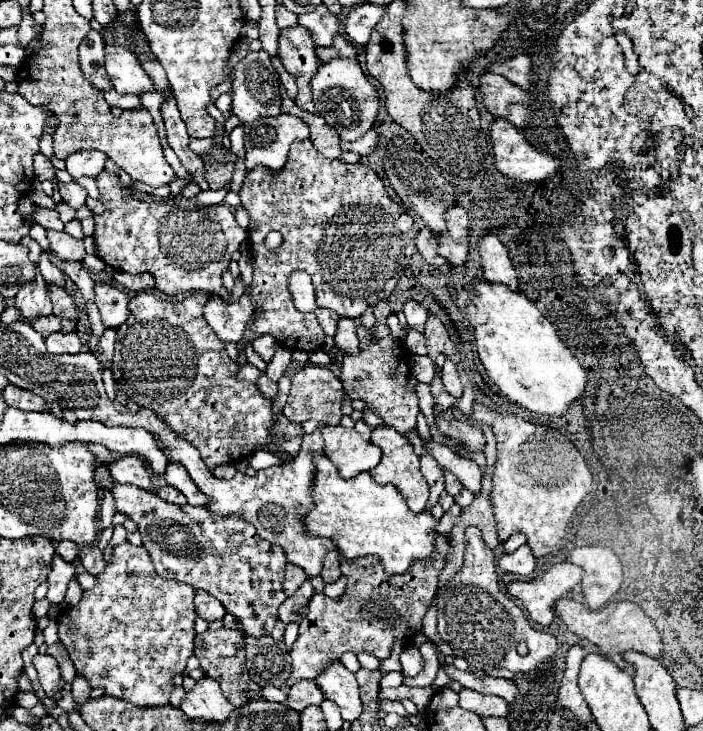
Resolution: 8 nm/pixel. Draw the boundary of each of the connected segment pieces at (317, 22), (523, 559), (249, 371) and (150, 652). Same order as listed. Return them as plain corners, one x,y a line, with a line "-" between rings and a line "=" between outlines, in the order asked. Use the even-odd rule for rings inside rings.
317,5
315,11
299,15
299,25
313,33
313,41
319,47
331,47
333,37
339,33
339,19
325,9
325,5
=
521,545
517,551
505,553
503,557
499,557
499,567
509,573
529,575
535,569
535,555
531,553
529,545
=
247,363
247,365
243,365
243,367
239,369
239,375
237,375
237,377
239,377
239,379
243,377
243,381
251,381
251,383
257,383
261,375
263,375
263,373
261,373
261,371
259,371
255,365
249,365
249,363
=
125,541
113,547
111,561
105,565
103,573
99,573
97,585
83,591
83,597
75,607
61,613
59,641
71,655
77,673
83,675
93,689
99,687
107,695
131,701
139,707
157,707
169,703
173,677
185,671
187,659
193,655
195,619
195,589
191,589
191,585
161,579
153,569
147,549

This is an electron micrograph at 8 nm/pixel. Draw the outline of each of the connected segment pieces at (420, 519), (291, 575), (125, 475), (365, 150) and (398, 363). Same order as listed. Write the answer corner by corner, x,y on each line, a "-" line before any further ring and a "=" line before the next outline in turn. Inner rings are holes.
317,457
315,463
317,463
317,477
313,487
315,509
305,517
305,525
309,533
319,537
331,537
347,559
357,559
367,555
379,557
383,569
391,575
403,575
407,573
407,569
411,569
415,561
427,559
435,553
437,519
429,511
423,513
409,511
407,503
403,501
403,495
393,485
379,485
369,473
359,473
357,477
351,477
347,481
337,473
335,465
327,457
=
287,563
287,571
285,571
285,583
283,583
285,593
287,593
287,595
293,595
293,593
299,589
299,585
301,585
303,581
307,581
307,573
303,573
303,569
299,569
297,565
=
123,455
115,463
109,465
109,471
117,483
131,483
141,489
151,489
151,477
153,473
149,471
145,459
139,455
=
371,129
363,139
353,141
353,143
343,143
341,141
341,149
343,151
355,151
359,155
369,155
375,147
379,145
379,133
375,129
=
359,325
357,335
361,341
361,353
353,357
343,357
341,365
341,383
343,389
349,393
351,399
363,399
369,409
375,409
375,413
385,421
385,425
395,427
399,433
407,435
411,429
415,429
419,405
417,395
407,393
407,377
409,377
409,351
399,341
391,337
391,331
387,325
377,325
375,339
371,339
371,333

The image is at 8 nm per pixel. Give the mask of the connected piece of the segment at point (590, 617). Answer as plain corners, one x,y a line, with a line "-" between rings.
559,599
555,603
555,613
561,615
561,619
569,627
569,631
595,643
607,657
611,657
619,665
619,669
629,671
629,663
623,661
625,651
639,651
639,653
651,655
655,659
659,659
659,655
663,655
663,639
661,639
657,625
637,603
613,601
607,607
593,611
593,609
587,609
587,605
581,601

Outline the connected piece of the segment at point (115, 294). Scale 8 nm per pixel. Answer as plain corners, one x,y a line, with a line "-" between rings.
97,283
95,285
95,303
99,307
101,319
105,327
117,329
121,323
129,317
129,293
109,285
109,283

